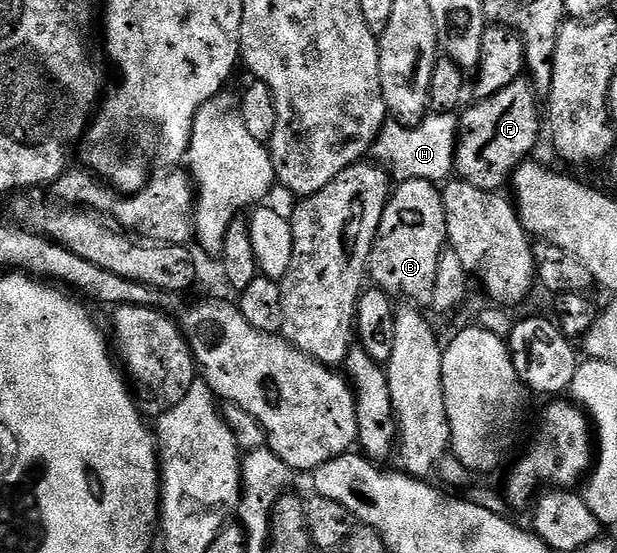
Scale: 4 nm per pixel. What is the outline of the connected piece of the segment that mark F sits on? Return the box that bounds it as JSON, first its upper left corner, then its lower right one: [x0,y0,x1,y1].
[456,79,543,193]

